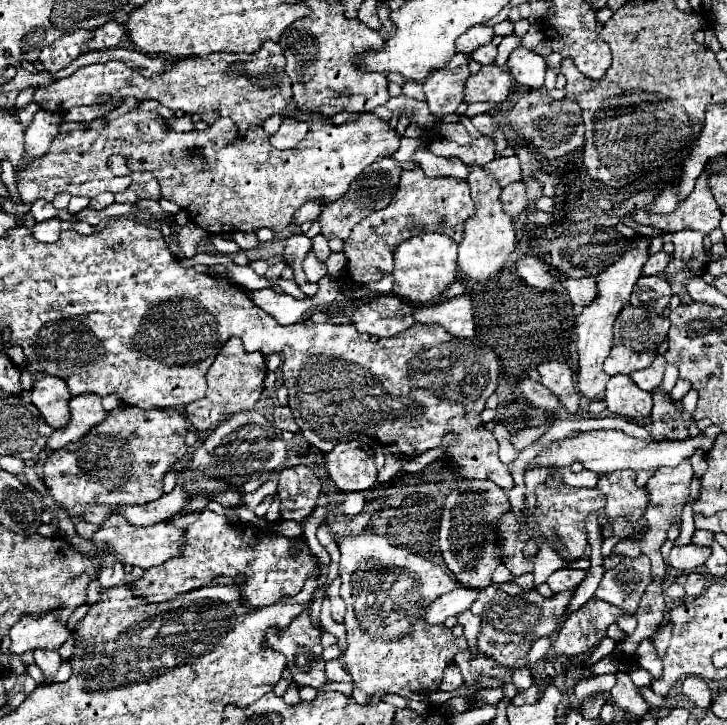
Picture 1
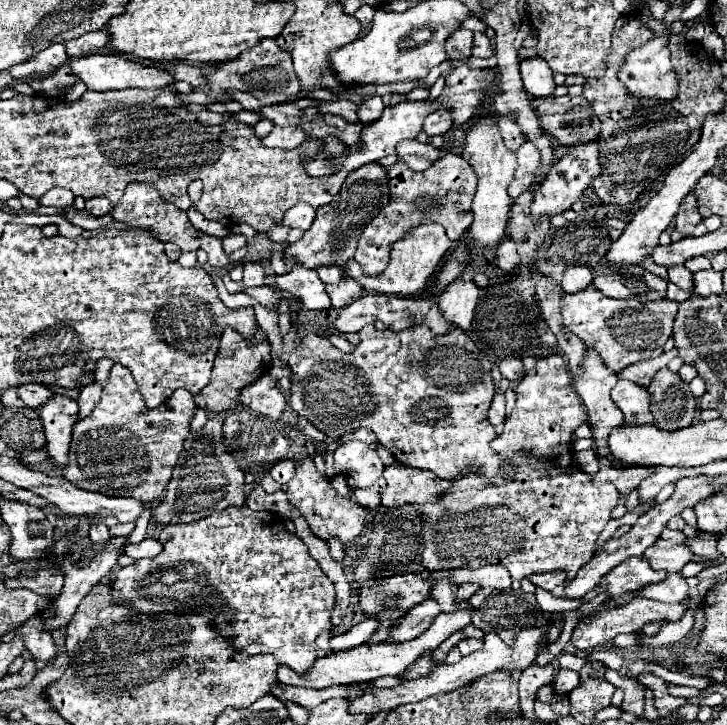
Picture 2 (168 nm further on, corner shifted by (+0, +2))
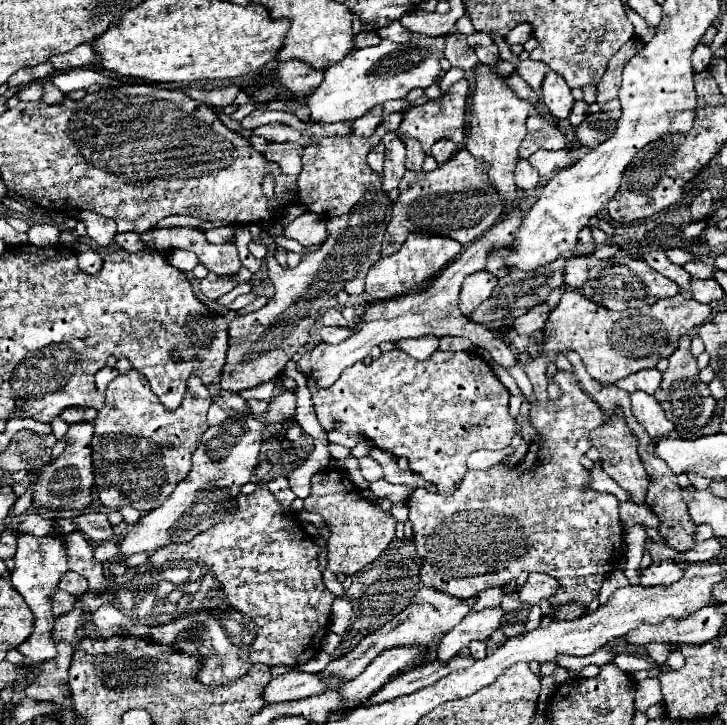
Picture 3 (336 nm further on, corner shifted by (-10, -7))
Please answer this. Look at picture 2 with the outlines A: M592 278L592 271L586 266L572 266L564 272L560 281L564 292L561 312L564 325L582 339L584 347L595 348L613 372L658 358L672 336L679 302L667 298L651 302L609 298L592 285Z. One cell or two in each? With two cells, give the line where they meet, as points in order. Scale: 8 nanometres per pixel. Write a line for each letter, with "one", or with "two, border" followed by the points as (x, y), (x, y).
A: two, border (591, 284), (580, 291), (564, 293)

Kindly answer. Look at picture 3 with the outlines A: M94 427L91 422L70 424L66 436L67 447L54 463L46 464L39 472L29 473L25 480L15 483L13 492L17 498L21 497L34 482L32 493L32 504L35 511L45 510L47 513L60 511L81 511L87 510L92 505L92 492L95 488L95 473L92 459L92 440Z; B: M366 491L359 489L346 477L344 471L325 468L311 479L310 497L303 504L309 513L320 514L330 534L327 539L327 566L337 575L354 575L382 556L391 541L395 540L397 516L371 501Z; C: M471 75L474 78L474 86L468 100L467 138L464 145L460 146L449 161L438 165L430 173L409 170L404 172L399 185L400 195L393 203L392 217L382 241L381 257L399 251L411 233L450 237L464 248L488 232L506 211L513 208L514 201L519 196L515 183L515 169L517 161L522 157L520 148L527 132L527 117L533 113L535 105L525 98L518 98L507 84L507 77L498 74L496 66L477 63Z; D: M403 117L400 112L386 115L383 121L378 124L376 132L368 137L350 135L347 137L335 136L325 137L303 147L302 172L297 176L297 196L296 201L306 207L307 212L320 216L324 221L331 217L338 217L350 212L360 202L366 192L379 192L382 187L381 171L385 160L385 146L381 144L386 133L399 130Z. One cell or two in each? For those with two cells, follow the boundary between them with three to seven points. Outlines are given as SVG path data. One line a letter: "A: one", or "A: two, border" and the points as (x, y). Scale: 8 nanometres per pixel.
A: one
B: one
C: two, border (463, 146), (488, 166), (489, 181), (504, 201), (506, 210)
D: two, border (380, 144), (366, 156), (369, 166), (380, 174)

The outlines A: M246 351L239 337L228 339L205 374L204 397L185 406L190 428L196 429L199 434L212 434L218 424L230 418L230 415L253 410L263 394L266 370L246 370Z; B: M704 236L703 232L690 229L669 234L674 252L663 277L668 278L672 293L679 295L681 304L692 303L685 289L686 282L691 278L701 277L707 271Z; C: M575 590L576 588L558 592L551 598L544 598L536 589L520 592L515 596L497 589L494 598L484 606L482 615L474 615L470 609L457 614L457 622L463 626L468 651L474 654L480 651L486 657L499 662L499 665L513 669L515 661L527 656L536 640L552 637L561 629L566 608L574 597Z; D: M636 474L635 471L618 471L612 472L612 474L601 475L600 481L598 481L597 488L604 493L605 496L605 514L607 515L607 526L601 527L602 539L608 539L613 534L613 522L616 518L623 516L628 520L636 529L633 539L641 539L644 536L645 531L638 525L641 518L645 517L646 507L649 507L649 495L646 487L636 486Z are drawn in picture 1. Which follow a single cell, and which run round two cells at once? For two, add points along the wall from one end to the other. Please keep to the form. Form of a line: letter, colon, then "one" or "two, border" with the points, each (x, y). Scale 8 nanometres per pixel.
A: one
B: one
C: two, border (480, 615), (480, 629), (476, 638), (476, 646), (479, 650)
D: one

